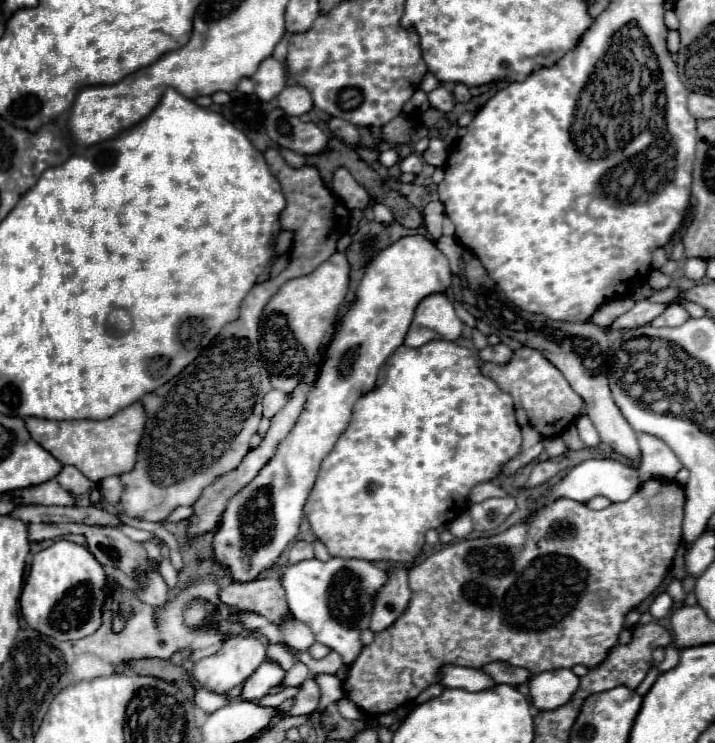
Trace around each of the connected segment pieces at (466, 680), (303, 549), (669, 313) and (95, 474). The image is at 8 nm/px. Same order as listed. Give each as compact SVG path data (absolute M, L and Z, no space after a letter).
M445 666L443 668L443 678L439 680L445 688L463 688L463 690L489 690L495 686L495 680L483 672L483 670L473 670L473 668L463 668L463 666Z
M295 542L289 550L289 562L301 562L313 558L313 546L309 542Z
M669 306L663 314L659 314L651 326L681 326L685 320L689 318L689 314L681 308L681 306Z
M141 402L131 404L113 418L107 420L71 420L71 422L51 422L41 418L27 418L27 430L33 440L49 450L53 458L61 464L71 464L83 472L91 482L101 482L109 476L121 476L133 470L137 460L137 446L145 430L145 408Z

